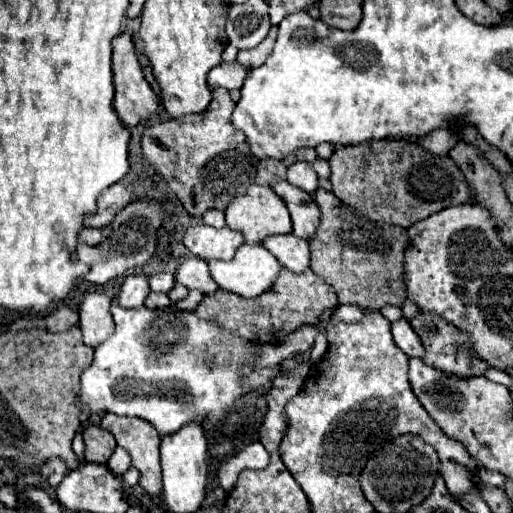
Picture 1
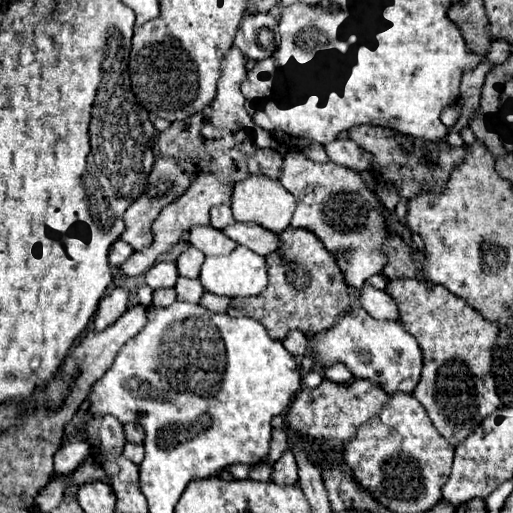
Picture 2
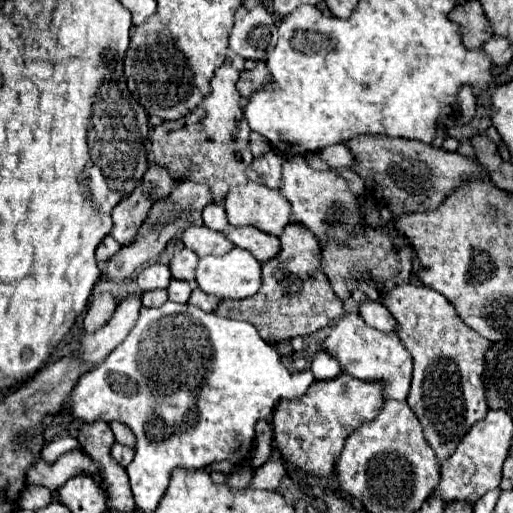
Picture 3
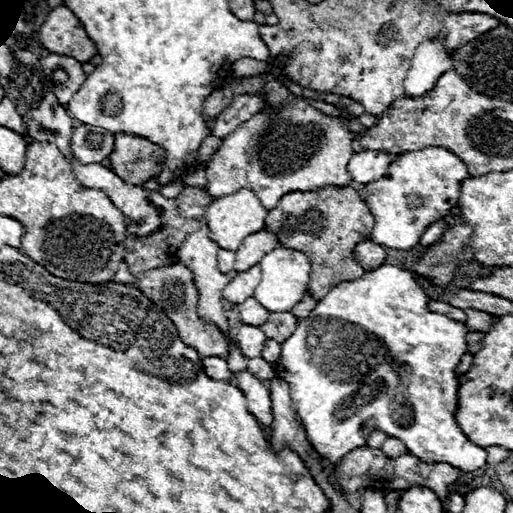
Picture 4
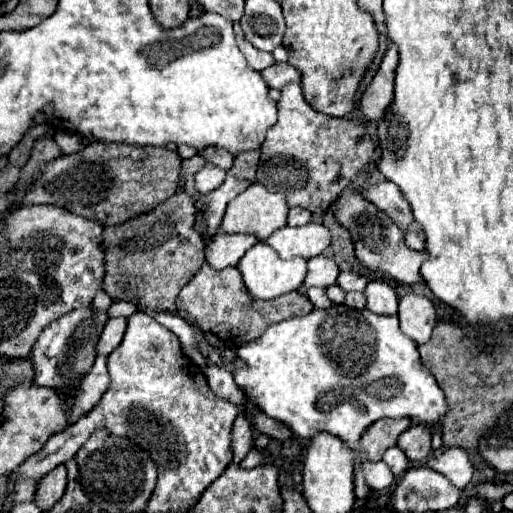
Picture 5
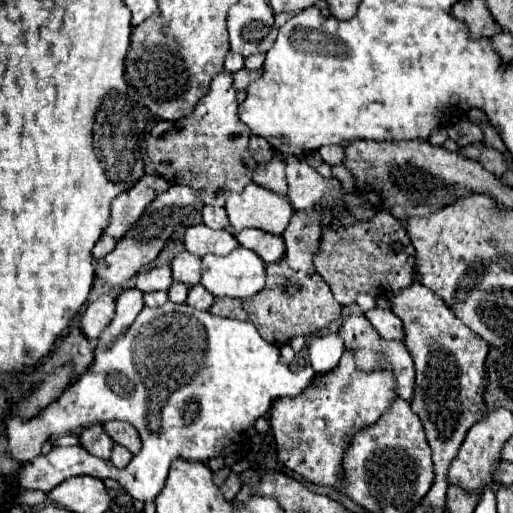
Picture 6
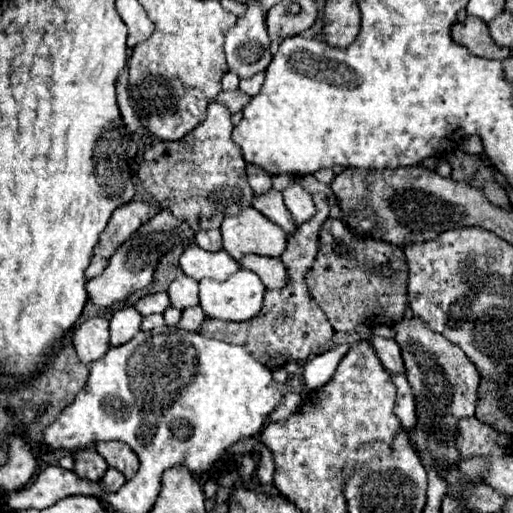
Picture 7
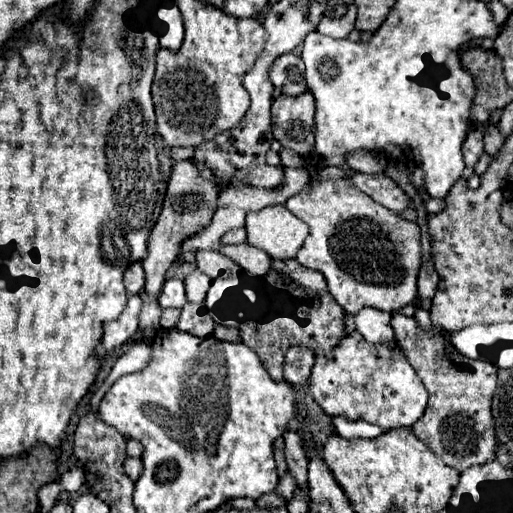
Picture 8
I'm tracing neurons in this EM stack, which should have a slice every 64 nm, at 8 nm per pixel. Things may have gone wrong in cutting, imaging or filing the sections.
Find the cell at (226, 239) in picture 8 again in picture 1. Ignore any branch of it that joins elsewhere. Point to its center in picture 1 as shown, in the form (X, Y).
(215, 219)

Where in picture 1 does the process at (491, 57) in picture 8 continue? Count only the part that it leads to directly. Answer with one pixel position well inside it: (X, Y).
(475, 8)

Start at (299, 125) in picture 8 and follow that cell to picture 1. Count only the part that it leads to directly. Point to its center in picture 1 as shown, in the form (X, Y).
(226, 75)

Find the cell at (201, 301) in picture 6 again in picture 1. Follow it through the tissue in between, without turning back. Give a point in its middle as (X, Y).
(193, 300)

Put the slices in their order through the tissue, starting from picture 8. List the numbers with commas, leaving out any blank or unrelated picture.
8, 4, 2, 3, 6, 7, 5, 1

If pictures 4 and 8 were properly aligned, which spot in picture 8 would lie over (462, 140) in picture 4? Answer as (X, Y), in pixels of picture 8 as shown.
(442, 405)

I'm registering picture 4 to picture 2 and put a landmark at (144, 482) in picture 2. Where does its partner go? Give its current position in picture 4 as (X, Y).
(427, 453)

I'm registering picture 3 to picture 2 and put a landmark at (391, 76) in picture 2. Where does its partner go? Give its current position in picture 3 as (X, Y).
(387, 82)

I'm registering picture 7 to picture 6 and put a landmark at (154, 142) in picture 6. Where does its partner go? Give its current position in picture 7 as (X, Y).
(150, 165)

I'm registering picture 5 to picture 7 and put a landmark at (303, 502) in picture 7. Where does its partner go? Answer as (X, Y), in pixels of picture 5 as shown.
(202, 478)

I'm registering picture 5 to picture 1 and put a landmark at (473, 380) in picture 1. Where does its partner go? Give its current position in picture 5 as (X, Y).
(39, 380)

